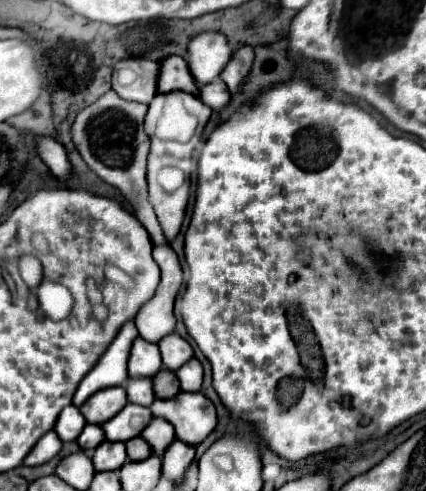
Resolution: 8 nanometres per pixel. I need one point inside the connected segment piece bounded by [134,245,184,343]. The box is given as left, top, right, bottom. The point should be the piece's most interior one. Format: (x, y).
(155, 319)

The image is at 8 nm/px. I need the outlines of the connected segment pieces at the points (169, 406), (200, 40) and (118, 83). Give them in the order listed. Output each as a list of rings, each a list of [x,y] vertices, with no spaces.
[[[180,391],[170,401],[156,399],[150,407],[156,417],[164,417],[176,429],[176,437],[188,445],[198,445],[216,427],[216,409],[202,393]]]
[[[208,31],[196,35],[188,43],[188,65],[198,87],[220,79],[220,73],[228,65],[232,53],[234,51],[222,33]]]
[[[124,59],[118,61],[112,73],[112,89],[128,99],[138,103],[150,103],[158,93],[158,75],[160,65],[150,59]]]

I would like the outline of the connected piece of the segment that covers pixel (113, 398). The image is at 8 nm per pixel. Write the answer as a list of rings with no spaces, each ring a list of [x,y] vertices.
[[[108,387],[108,389],[94,393],[80,409],[88,423],[102,425],[110,417],[114,417],[114,413],[118,413],[118,409],[122,409],[122,405],[126,403],[128,401],[126,401],[124,387]]]

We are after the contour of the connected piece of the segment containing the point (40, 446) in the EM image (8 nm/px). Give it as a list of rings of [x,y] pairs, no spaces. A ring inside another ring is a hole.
[[[54,431],[44,433],[38,443],[32,447],[32,451],[24,457],[24,465],[42,465],[50,461],[58,451],[62,449],[62,441]]]

